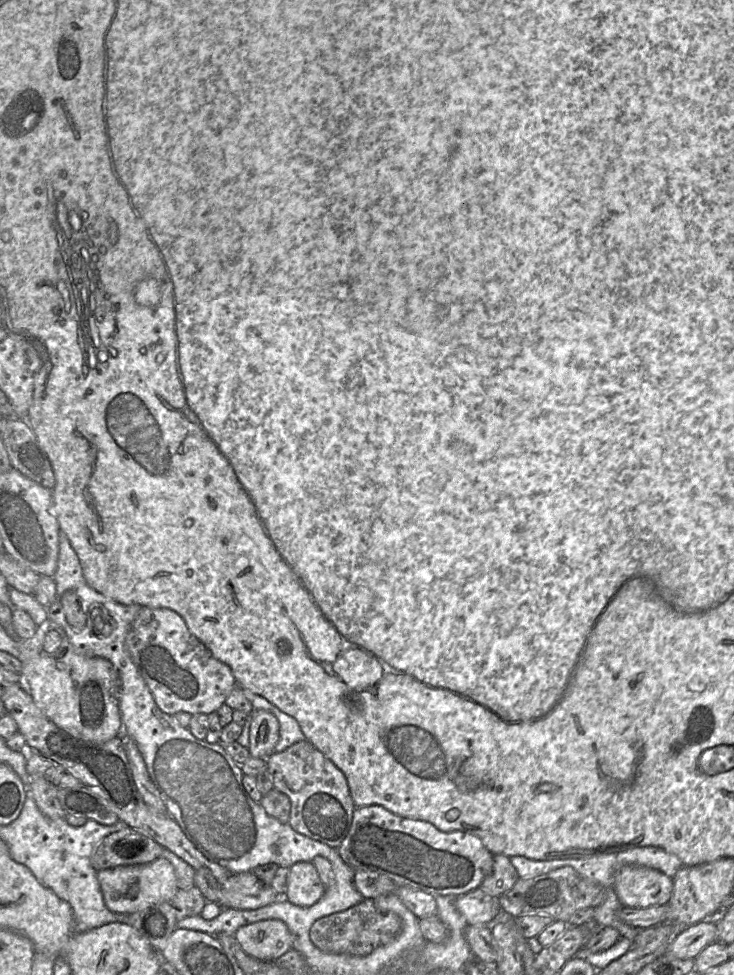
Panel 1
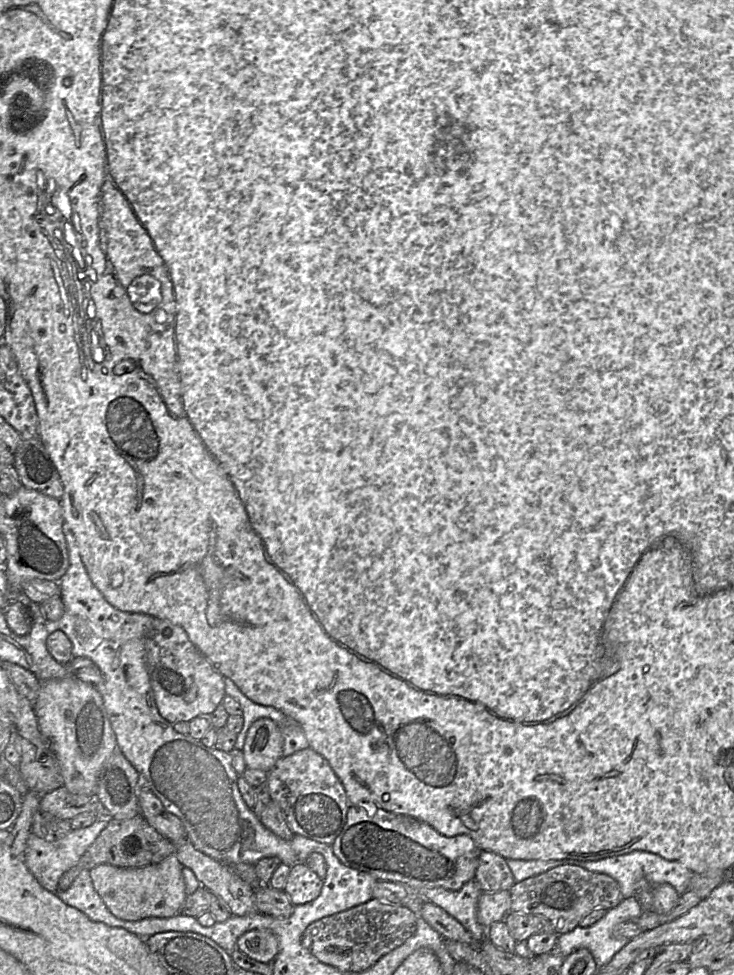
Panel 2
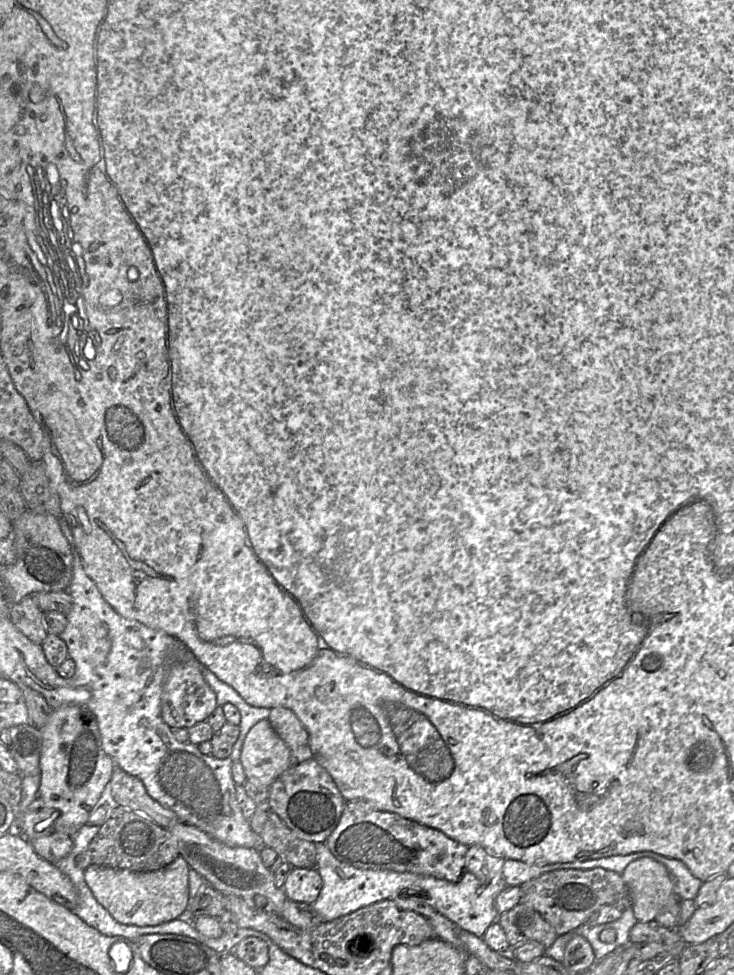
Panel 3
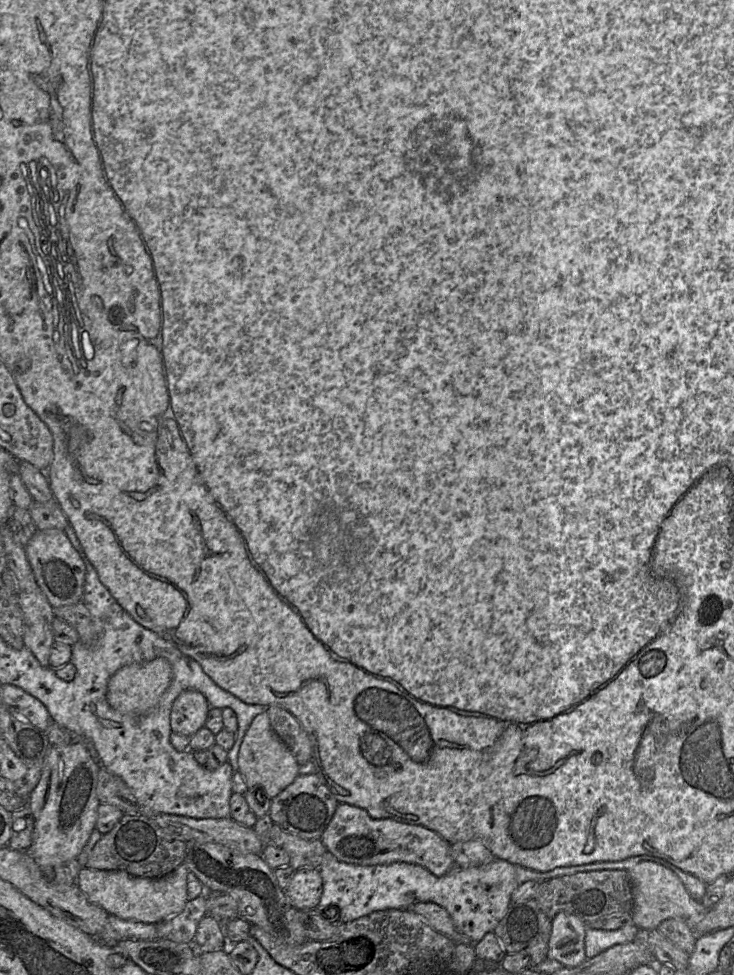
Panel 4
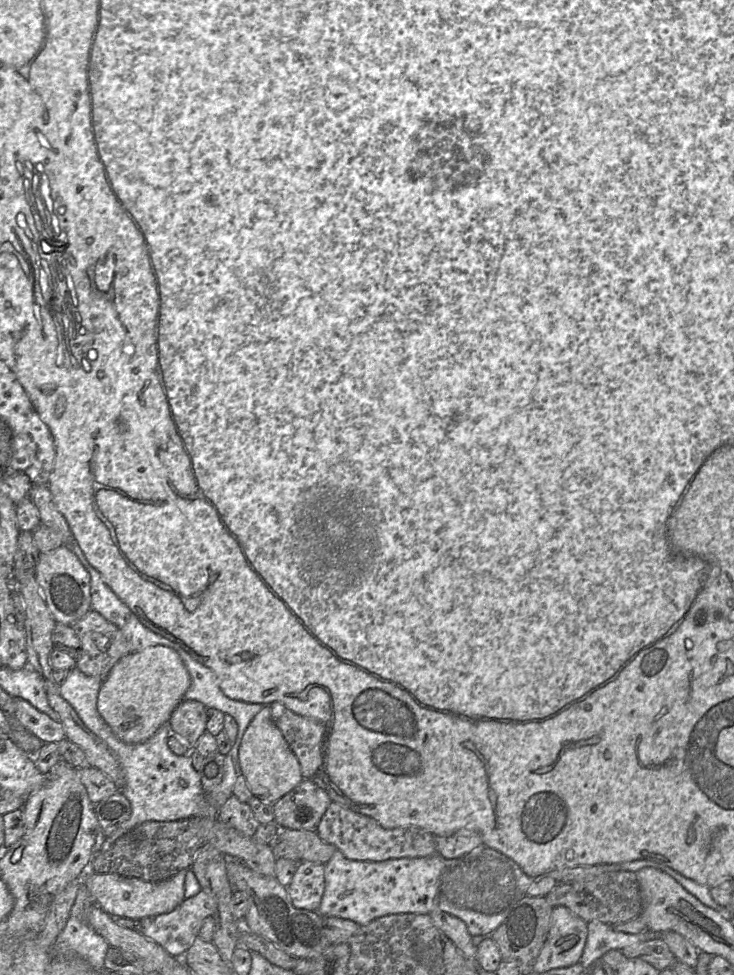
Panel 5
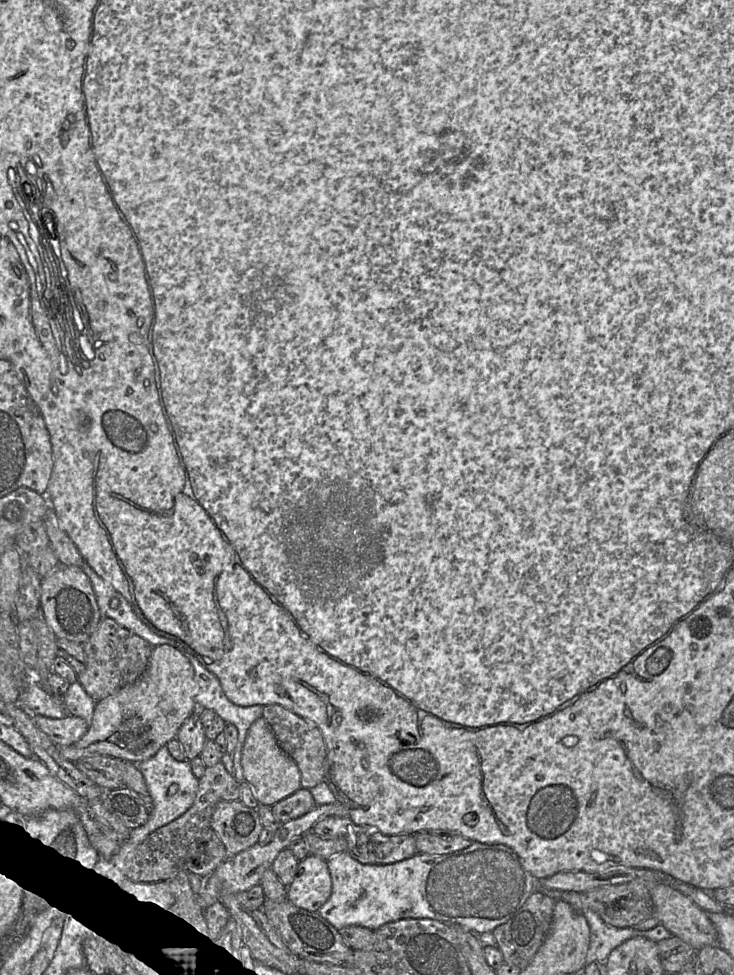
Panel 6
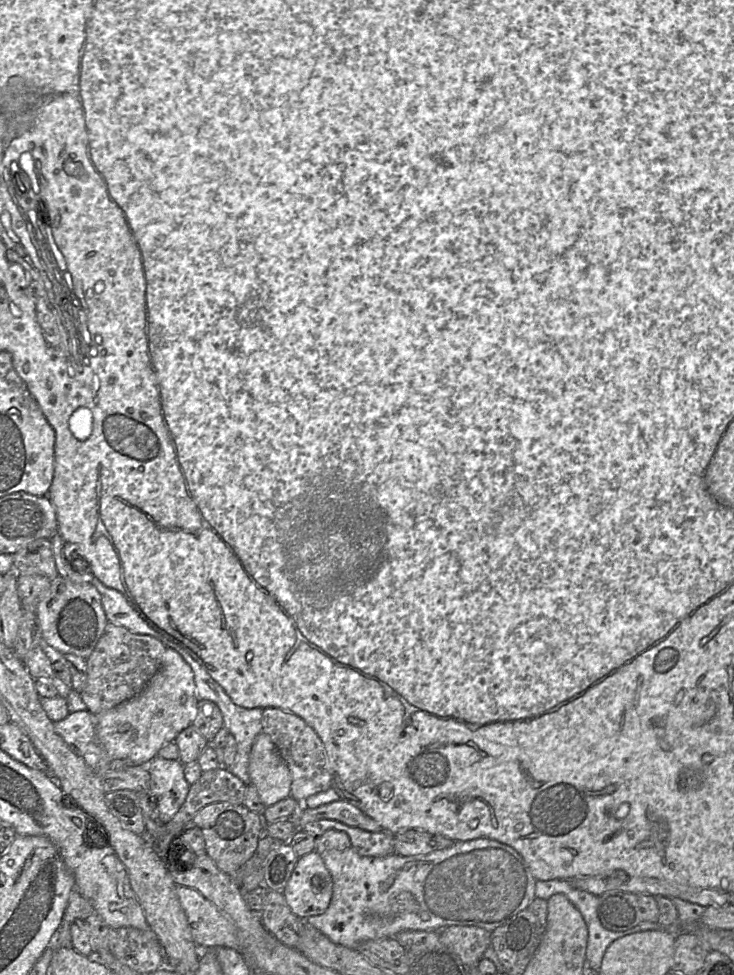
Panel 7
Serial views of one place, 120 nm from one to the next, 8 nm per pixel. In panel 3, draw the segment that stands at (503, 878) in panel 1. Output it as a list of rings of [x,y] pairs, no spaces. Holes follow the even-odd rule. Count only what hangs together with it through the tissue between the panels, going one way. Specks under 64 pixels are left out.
[[[471,845],[466,853],[466,868],[481,882],[488,883],[495,876],[503,875],[505,859],[489,853],[481,845]]]

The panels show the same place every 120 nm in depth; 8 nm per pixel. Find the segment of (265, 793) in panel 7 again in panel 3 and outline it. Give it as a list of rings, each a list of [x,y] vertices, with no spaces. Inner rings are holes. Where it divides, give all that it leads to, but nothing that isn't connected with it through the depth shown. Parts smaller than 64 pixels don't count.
[[[260,720],[247,732],[240,758],[246,779],[271,786],[291,766],[291,750],[268,720]]]

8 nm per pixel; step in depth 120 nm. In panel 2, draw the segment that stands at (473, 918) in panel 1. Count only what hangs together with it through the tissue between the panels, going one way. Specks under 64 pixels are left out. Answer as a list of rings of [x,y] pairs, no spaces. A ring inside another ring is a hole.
[[[509,890],[483,892],[478,899],[477,919],[487,929],[493,923],[504,920],[510,910]]]

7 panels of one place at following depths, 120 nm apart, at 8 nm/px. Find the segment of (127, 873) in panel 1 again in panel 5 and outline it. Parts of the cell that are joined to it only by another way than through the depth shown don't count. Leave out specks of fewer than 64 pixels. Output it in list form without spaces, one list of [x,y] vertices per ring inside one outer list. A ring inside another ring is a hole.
[[[189,869],[160,882],[146,882],[118,874],[86,873],[83,883],[92,901],[113,918],[128,918],[141,921],[145,918],[173,911],[184,900],[184,880]]]

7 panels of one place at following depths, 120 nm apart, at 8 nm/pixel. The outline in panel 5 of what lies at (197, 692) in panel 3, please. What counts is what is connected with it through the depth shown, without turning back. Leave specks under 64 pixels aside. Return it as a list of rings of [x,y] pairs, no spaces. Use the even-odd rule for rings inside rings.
[[[183,700],[172,712],[168,726],[171,734],[178,736],[193,749],[199,737],[206,732],[206,707],[196,700]]]

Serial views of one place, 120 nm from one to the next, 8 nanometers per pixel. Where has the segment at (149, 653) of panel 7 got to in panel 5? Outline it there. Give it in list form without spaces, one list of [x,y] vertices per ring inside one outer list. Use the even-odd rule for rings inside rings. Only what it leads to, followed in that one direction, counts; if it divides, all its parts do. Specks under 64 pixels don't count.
[[[92,609],[70,626],[80,641],[80,651],[75,667],[87,676],[104,679],[112,667],[122,657],[130,653],[122,632],[101,614]]]

